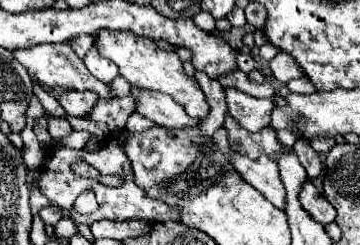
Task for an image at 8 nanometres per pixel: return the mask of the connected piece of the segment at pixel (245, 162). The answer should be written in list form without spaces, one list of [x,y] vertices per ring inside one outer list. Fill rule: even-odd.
[[[224,128],[216,132],[214,142],[216,142],[220,152],[232,156],[232,164],[236,166],[236,170],[240,172],[240,176],[248,184],[252,184],[268,202],[272,202],[274,206],[284,210],[284,206],[286,206],[286,190],[284,190],[282,180],[280,180],[280,168],[278,168],[276,160],[258,158],[256,162],[252,162],[250,158],[244,158],[242,154],[236,154],[228,146],[228,138],[226,138],[226,130]]]

